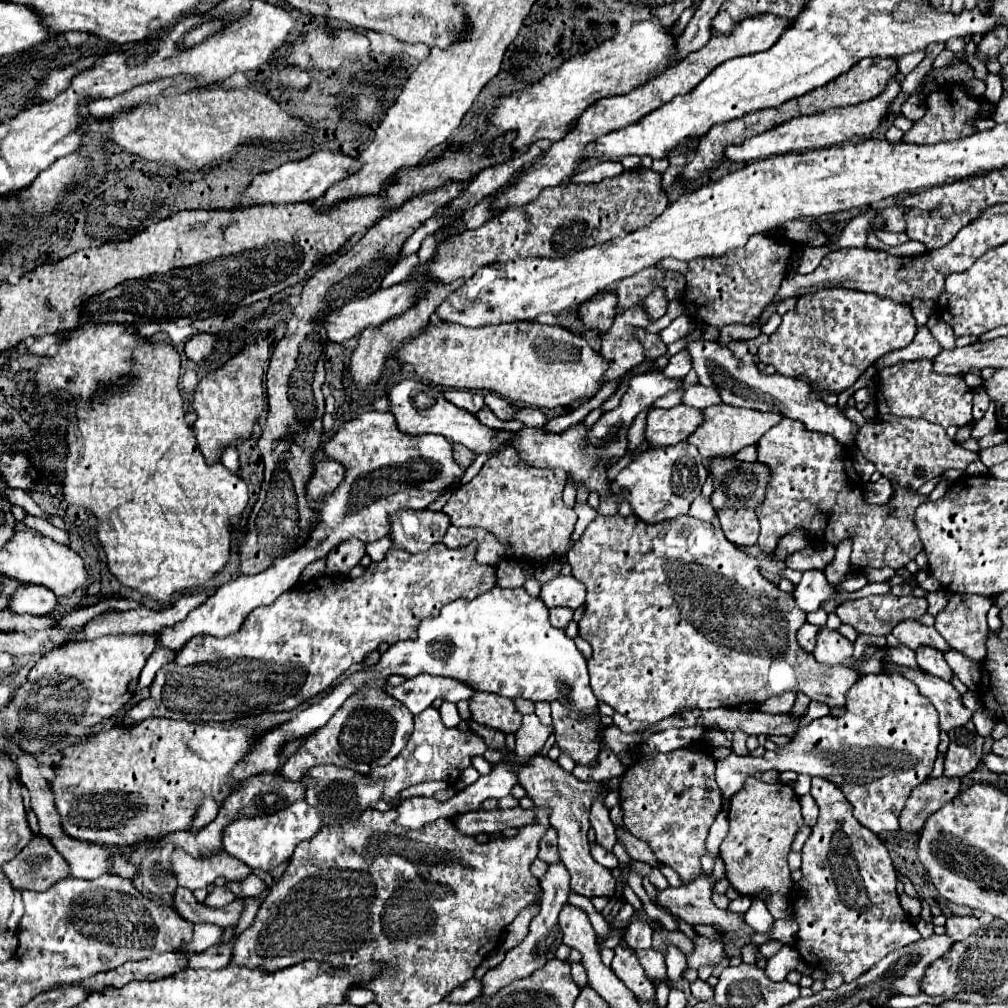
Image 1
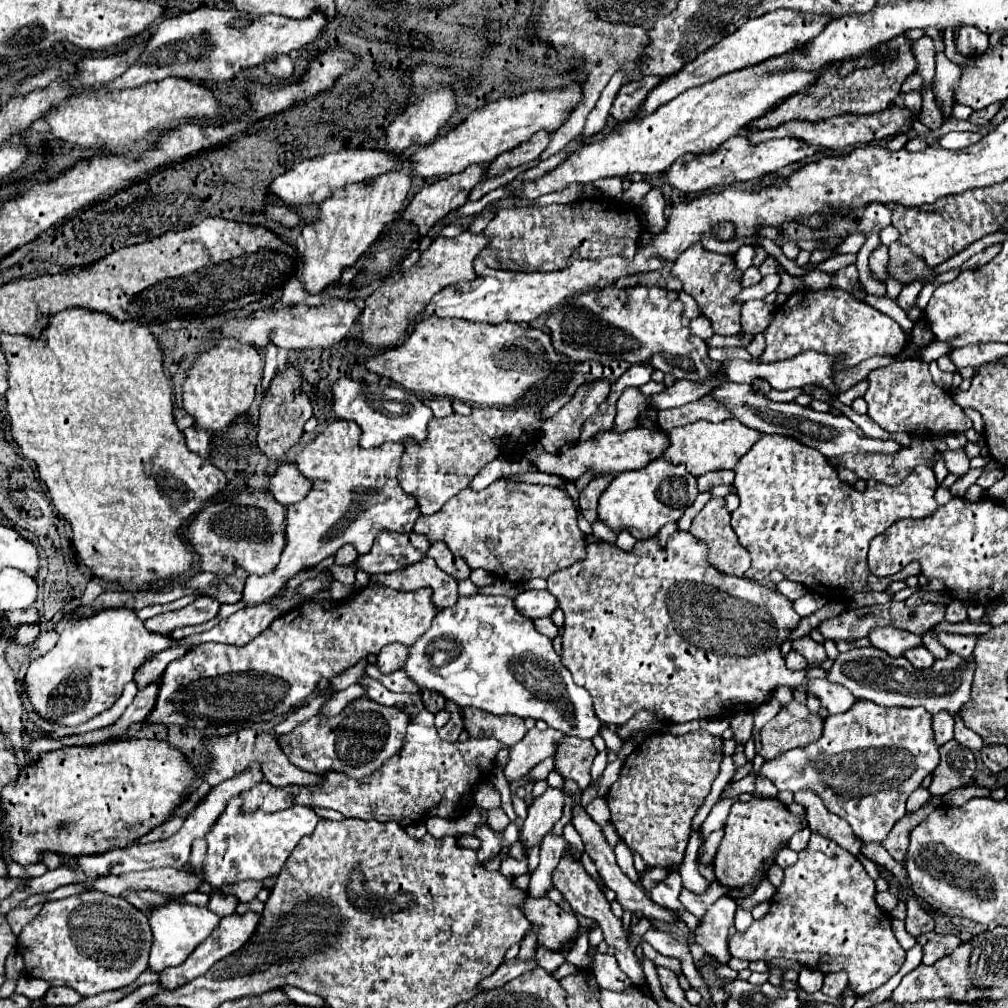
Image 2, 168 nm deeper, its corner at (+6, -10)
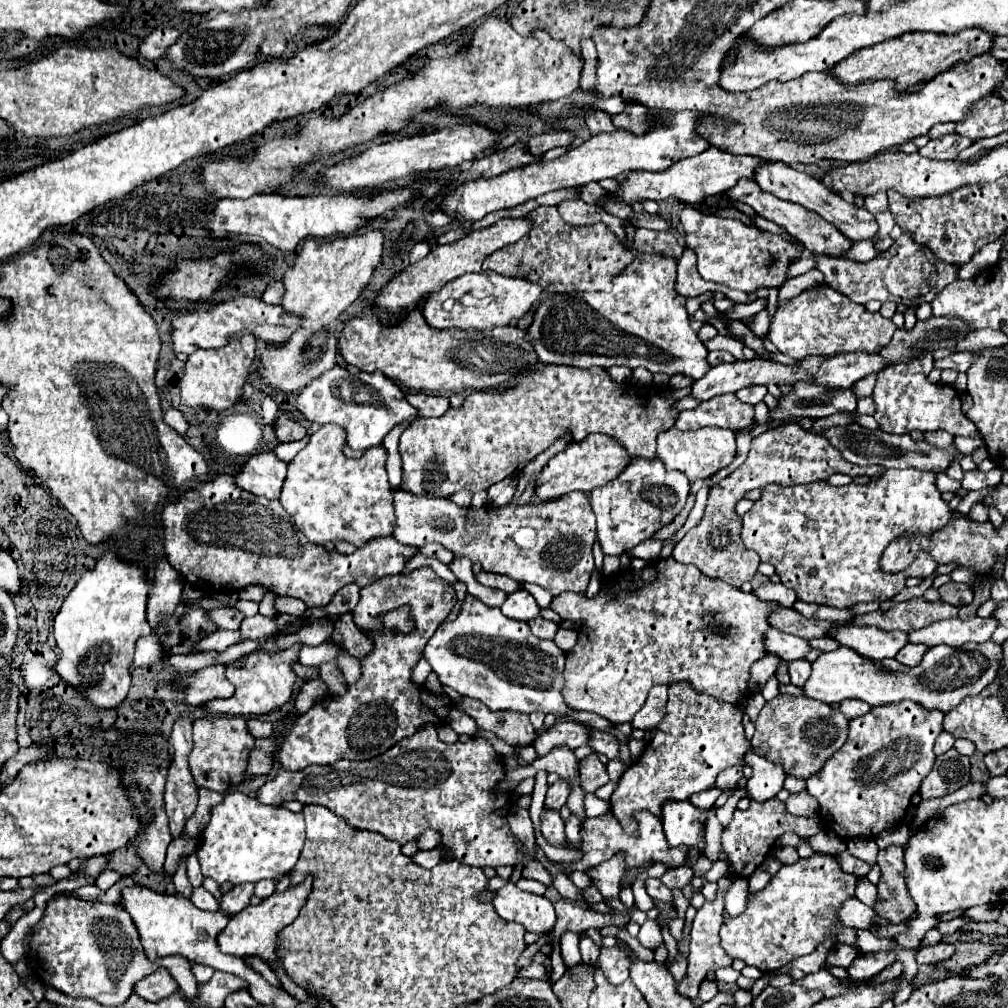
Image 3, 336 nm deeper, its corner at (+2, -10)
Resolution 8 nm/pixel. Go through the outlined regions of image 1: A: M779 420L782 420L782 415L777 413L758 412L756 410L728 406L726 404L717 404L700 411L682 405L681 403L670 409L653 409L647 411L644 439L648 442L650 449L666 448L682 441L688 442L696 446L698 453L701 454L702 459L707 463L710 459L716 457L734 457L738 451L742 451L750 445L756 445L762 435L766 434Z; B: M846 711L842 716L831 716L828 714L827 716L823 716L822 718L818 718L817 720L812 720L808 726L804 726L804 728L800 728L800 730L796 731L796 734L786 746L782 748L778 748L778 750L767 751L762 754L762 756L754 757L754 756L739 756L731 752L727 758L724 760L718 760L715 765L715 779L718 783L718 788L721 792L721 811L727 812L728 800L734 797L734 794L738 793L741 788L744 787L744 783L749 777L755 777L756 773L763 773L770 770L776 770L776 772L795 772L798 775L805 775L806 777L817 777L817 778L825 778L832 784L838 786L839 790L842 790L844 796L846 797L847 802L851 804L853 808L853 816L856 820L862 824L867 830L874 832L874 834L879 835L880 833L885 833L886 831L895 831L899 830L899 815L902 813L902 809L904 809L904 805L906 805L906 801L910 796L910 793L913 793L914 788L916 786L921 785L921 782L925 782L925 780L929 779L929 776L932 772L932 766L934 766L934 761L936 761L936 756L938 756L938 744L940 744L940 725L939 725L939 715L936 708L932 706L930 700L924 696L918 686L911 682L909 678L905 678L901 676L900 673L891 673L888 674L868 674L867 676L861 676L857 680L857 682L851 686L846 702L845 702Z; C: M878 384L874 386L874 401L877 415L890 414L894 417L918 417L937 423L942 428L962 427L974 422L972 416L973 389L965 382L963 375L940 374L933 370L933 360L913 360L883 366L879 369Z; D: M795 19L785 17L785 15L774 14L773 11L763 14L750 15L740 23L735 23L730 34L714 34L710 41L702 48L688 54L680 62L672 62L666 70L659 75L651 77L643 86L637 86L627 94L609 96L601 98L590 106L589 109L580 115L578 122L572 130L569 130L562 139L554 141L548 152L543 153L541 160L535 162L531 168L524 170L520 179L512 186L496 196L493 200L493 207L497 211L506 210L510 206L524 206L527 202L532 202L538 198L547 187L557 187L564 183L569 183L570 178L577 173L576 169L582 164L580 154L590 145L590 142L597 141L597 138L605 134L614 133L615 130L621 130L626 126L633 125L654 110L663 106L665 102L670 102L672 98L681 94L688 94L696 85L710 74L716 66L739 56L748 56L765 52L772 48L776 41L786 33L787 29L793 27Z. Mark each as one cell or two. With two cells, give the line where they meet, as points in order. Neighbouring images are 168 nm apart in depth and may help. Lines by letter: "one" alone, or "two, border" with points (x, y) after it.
A: two, border (701, 410), (701, 422), (687, 436), (685, 441)
B: one
C: one
D: one

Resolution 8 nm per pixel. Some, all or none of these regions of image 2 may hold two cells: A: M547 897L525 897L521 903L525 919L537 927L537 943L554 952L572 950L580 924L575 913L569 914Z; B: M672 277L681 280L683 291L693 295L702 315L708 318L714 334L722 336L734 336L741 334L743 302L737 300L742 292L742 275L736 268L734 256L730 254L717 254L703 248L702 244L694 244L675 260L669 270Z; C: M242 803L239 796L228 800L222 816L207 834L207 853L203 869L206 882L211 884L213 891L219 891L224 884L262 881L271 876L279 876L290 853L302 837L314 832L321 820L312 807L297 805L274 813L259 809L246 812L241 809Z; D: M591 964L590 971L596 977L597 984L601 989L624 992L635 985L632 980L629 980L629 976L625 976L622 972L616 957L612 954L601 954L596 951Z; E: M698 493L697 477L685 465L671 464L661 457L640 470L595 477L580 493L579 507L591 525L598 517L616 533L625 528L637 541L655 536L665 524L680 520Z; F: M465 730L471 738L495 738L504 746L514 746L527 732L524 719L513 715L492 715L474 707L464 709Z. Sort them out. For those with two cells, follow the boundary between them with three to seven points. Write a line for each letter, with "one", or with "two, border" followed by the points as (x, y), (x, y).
A: one
B: one
C: one
D: one
E: two, border (616, 475), (601, 492), (597, 500), (596, 512), (598, 516)
F: one

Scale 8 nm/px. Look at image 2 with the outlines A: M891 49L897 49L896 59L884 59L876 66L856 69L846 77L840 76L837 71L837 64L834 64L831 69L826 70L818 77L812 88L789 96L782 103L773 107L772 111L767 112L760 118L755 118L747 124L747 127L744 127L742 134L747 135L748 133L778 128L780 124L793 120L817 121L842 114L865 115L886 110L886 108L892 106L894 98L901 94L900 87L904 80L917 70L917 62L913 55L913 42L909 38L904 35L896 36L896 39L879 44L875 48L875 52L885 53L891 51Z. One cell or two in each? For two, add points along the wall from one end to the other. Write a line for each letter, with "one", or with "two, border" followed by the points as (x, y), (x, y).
A: one

